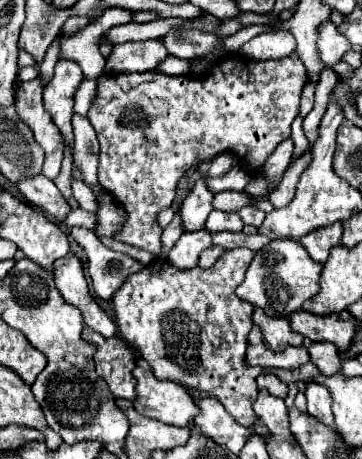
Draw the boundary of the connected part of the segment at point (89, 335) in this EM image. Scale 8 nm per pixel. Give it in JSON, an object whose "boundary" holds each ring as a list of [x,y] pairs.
{"boundary":[[[84,328],[82,338],[98,346],[94,354],[96,374],[108,384],[112,396],[136,400],[136,378],[132,376],[132,370],[136,366],[134,350],[120,336],[104,338],[92,328]]]}

